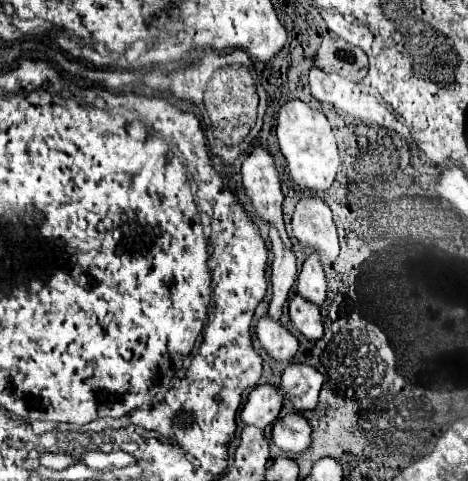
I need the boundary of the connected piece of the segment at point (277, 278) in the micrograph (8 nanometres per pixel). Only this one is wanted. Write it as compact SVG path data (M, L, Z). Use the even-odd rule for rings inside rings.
M270 226L270 242L272 242L272 248L270 248L272 250L272 274L270 274L272 300L270 300L268 316L278 320L296 278L296 258L294 258L294 252L282 244L274 226Z

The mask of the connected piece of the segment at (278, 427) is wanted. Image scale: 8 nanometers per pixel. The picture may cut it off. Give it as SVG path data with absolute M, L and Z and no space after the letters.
M286 414L272 428L272 442L284 452L284 456L294 458L310 446L310 426L302 414Z

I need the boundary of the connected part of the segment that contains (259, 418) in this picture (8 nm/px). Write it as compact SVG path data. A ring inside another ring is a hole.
M262 384L248 394L248 400L240 412L240 418L246 426L256 426L264 430L278 418L280 408L282 408L280 392L270 384Z

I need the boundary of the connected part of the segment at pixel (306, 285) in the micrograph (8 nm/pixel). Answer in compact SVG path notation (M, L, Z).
M310 254L302 264L302 270L298 274L296 294L304 296L310 304L318 306L322 306L322 302L326 300L326 280L318 254Z

